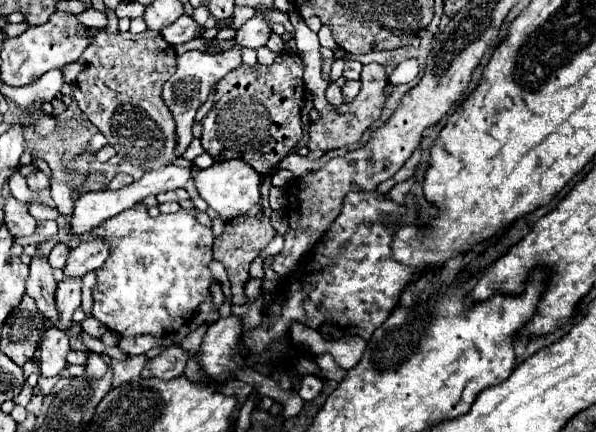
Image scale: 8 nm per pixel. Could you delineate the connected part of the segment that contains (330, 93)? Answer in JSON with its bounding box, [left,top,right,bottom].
[326,82,344,106]

